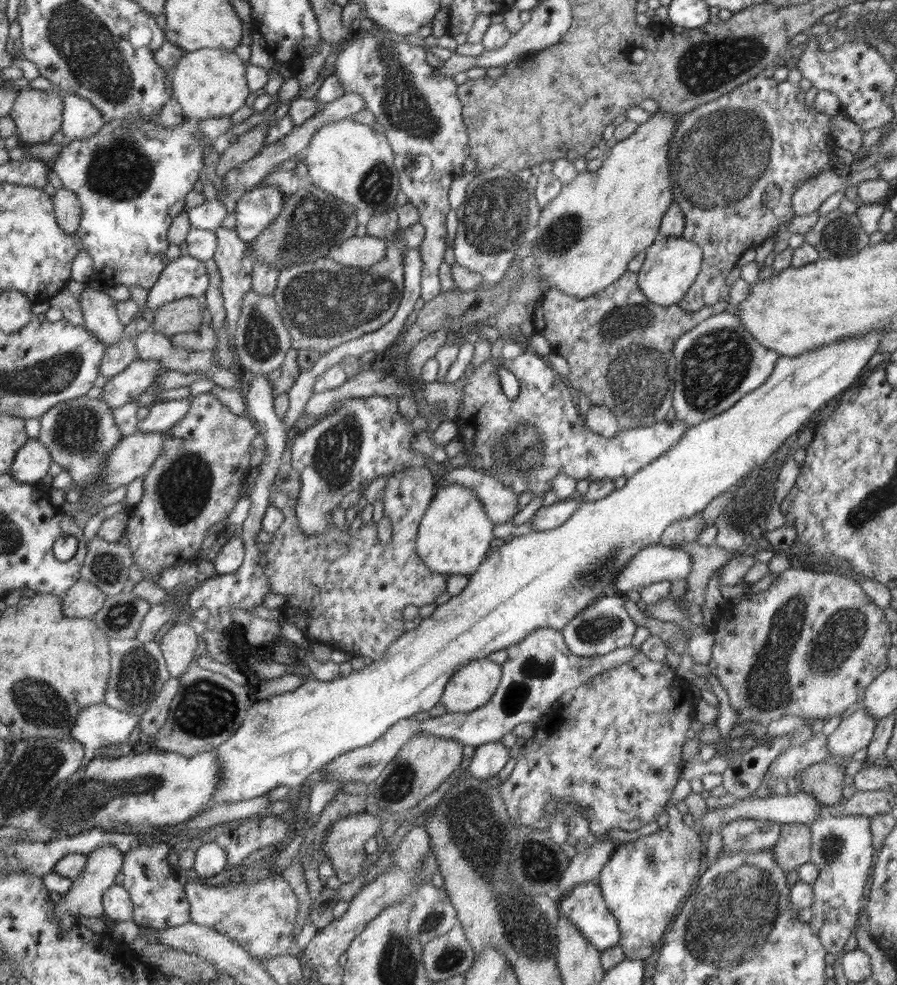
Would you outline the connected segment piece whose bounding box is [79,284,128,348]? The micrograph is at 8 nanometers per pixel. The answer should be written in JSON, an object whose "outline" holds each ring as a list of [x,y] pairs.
{"outline":[[[88,284],[79,298],[79,303],[84,319],[83,326],[105,344],[104,348],[110,348],[126,335],[128,330],[117,315],[117,301],[98,287]]]}

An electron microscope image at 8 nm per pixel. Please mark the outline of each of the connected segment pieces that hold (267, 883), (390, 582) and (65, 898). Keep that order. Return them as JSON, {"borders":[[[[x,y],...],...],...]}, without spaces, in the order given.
{"borders":[[[[282,873],[270,874],[258,881],[237,878],[216,886],[208,886],[197,880],[183,881],[190,903],[190,921],[193,923],[213,928],[230,937],[257,958],[284,956],[288,954],[287,948],[296,946],[292,930],[297,921],[299,902]]],[[[426,466],[395,472],[387,480],[381,499],[384,504],[383,514],[392,524],[392,539],[386,546],[382,546],[378,542],[377,525],[372,521],[362,524],[354,537],[348,534],[350,526],[342,530],[333,523],[321,534],[304,534],[298,526],[295,511],[297,499],[291,499],[272,485],[270,506],[275,506],[283,514],[284,520],[275,532],[272,543],[269,543],[266,566],[262,569],[266,574],[270,592],[283,596],[286,600],[281,608],[282,617],[304,633],[309,644],[320,642],[332,649],[346,652],[349,657],[365,656],[372,661],[382,658],[391,643],[406,632],[403,610],[409,604],[419,608],[426,606],[446,592],[446,577],[432,573],[424,566],[416,552],[417,529],[437,489],[434,476]]],[[[103,844],[98,850],[87,855],[87,863],[84,870],[72,881],[70,890],[62,895],[61,900],[54,902],[53,912],[57,918],[62,918],[65,914],[72,916],[92,916],[100,918],[104,913],[103,896],[115,882],[114,879],[121,871],[124,854],[111,844]]]]}

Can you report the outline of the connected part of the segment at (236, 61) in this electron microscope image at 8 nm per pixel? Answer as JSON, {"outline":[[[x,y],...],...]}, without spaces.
{"outline":[[[215,48],[193,50],[183,56],[177,68],[172,90],[184,117],[200,121],[230,117],[245,106],[250,96],[251,91],[246,81],[247,63],[234,51]]]}

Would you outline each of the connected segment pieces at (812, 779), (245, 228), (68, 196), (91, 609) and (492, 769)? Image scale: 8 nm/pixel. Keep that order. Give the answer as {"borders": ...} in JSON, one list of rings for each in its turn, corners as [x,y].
{"borders":[[[[832,761],[816,763],[800,772],[799,789],[811,794],[826,808],[842,800],[844,775],[841,766]]],[[[254,187],[237,201],[236,228],[238,238],[246,245],[253,242],[284,208],[287,196],[278,187]]],[[[62,187],[57,189],[51,200],[58,226],[65,233],[76,235],[83,214],[78,197],[71,190]]],[[[76,579],[76,583],[62,596],[62,612],[68,618],[92,618],[104,604],[106,595],[94,584]]],[[[500,741],[486,743],[475,747],[475,753],[470,758],[467,770],[474,778],[488,781],[493,779],[509,759],[509,748]]]]}

